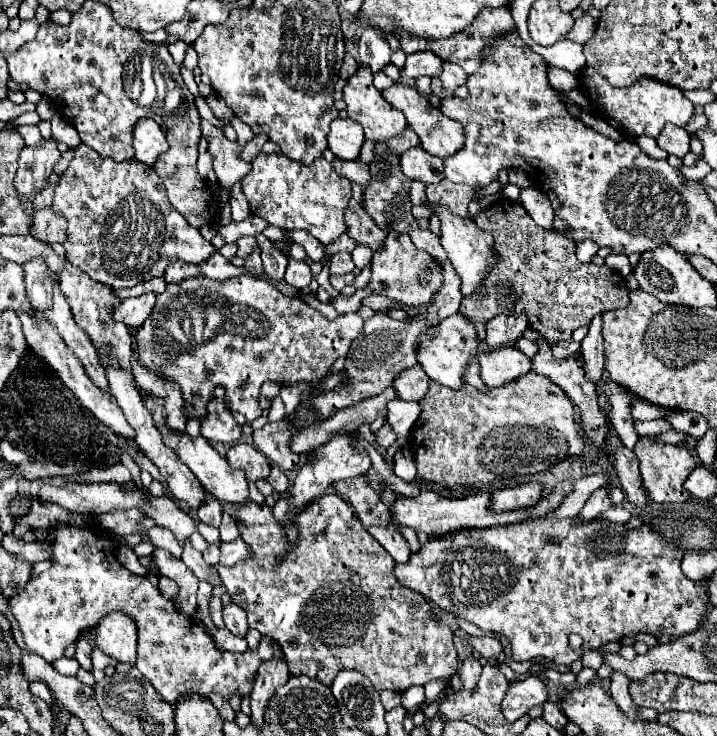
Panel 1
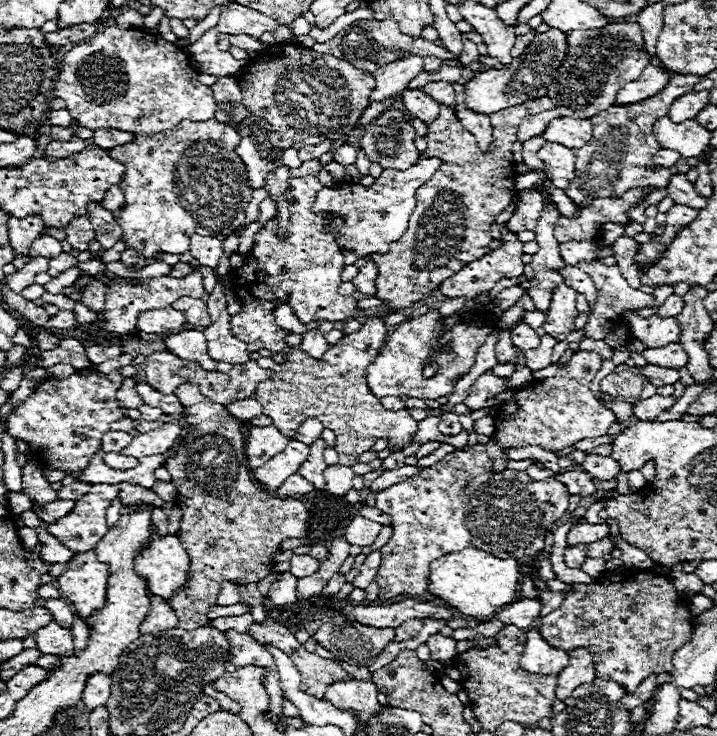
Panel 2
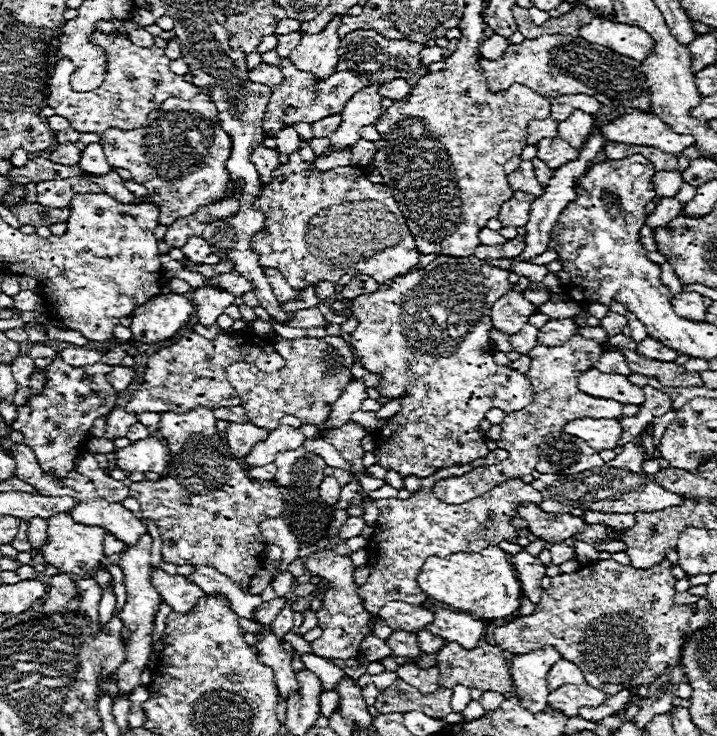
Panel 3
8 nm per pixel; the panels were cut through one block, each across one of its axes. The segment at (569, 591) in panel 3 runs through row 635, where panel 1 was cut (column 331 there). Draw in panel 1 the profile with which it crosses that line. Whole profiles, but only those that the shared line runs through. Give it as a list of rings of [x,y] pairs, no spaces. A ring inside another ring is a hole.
[[[338,494],[320,496],[296,518],[296,544],[288,542],[284,526],[276,522],[266,502],[244,502],[236,508],[234,518],[238,518],[240,534],[250,546],[252,558],[244,558],[232,568],[218,566],[218,574],[232,602],[248,614],[248,626],[282,646],[290,676],[304,674],[330,686],[340,670],[358,670],[370,678],[378,692],[404,692],[410,686],[424,686],[430,680],[448,680],[458,670],[452,630],[444,622],[430,618],[430,606],[422,594],[396,582],[390,554],[368,534],[354,516],[352,506]]]

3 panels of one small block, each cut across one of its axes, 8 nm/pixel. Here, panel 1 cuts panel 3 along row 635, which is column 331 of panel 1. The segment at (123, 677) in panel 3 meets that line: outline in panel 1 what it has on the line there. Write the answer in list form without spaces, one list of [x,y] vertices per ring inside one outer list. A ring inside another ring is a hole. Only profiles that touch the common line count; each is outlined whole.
[[[336,118],[330,124],[328,148],[340,160],[356,160],[360,156],[360,146],[364,142],[364,132],[358,122]]]

